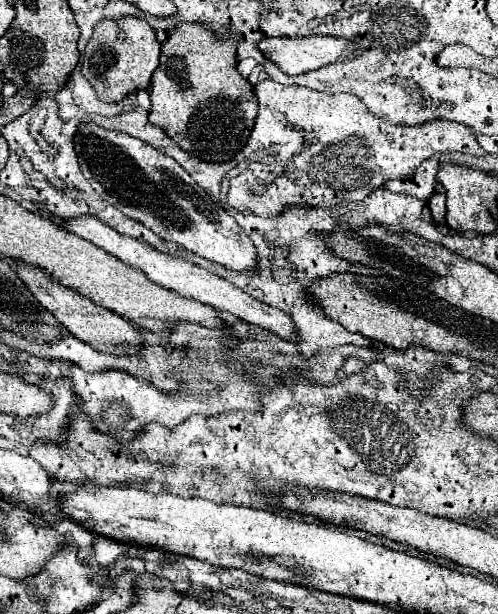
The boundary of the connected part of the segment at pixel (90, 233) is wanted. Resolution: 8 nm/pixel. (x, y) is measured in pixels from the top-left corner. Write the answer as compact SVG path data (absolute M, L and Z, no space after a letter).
M48 214L52 220L58 222L58 226L62 226L62 230L66 232L74 232L78 234L80 238L96 244L98 248L106 250L108 254L116 256L118 260L122 260L126 266L132 266L132 268L138 268L142 270L154 284L162 286L162 288L168 288L168 290L174 290L178 292L180 296L186 296L186 298L194 298L202 304L208 304L208 306L214 306L218 310L224 310L224 312L230 312L234 314L236 318L242 318L250 324L258 324L260 328L264 330L270 330L270 332L276 332L280 338L286 338L286 340L294 340L294 324L292 320L278 308L272 308L264 302L258 302L254 300L252 296L248 296L246 292L242 292L240 288L236 288L234 284L218 278L216 274L192 264L192 262L186 262L182 258L176 258L176 256L170 256L170 254L164 254L156 248L152 248L148 242L144 240L136 240L132 236L124 236L124 234L118 234L114 228L110 228L108 224L104 224L102 220L98 220L96 216L74 216L70 220L60 220L56 218L54 214Z

